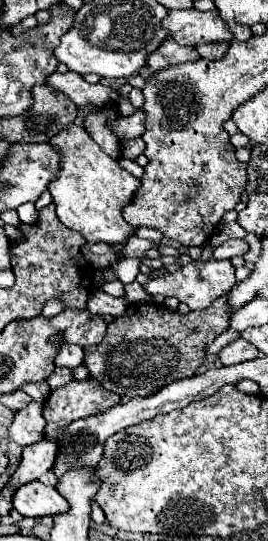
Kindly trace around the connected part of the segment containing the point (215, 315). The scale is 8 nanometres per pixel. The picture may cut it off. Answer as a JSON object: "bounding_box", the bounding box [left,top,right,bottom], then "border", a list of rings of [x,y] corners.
{"bounding_box":[84,295,230,399],"border":[[[228,295],[218,297],[208,309],[190,311],[188,315],[170,311],[164,305],[130,303],[128,313],[108,325],[104,341],[92,349],[84,349],[84,367],[106,391],[130,399],[148,397],[168,383],[192,377],[198,371],[206,355],[206,345],[228,329],[230,313]]]}

